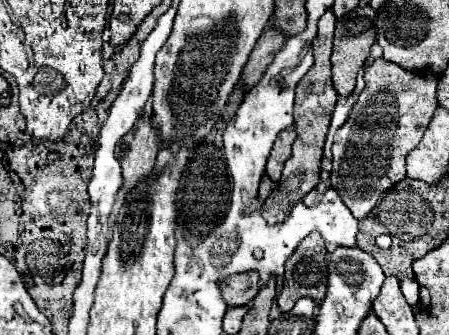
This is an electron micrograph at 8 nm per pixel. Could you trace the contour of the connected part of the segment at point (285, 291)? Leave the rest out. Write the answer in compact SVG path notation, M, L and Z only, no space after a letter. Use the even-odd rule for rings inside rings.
M318 232L308 234L294 254L286 260L282 292L278 296L280 312L290 312L300 296L314 298L316 304L326 296L326 246Z

